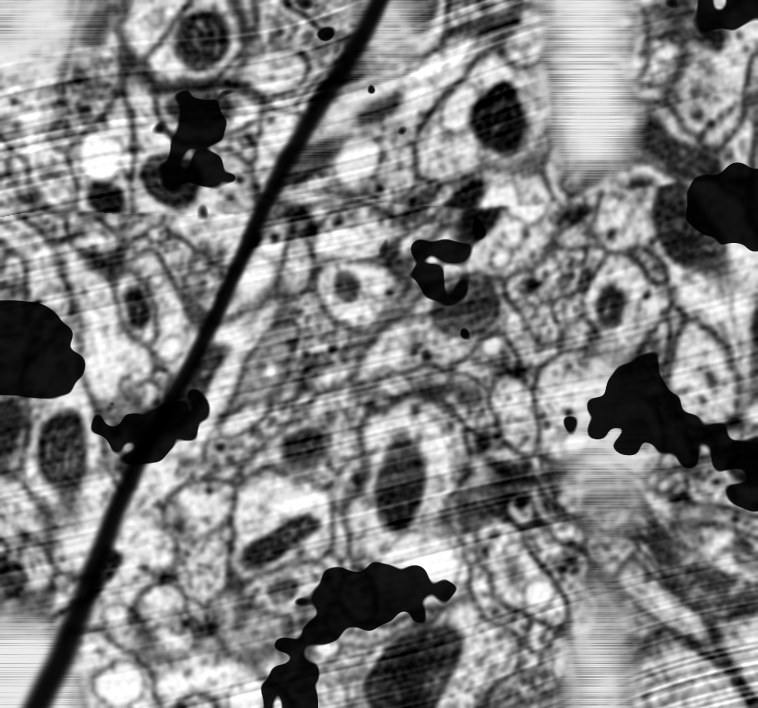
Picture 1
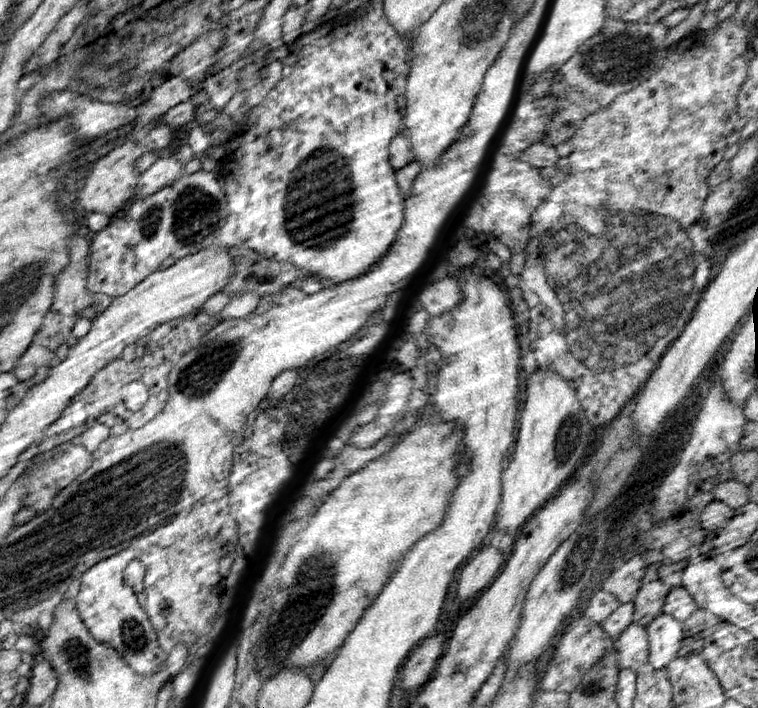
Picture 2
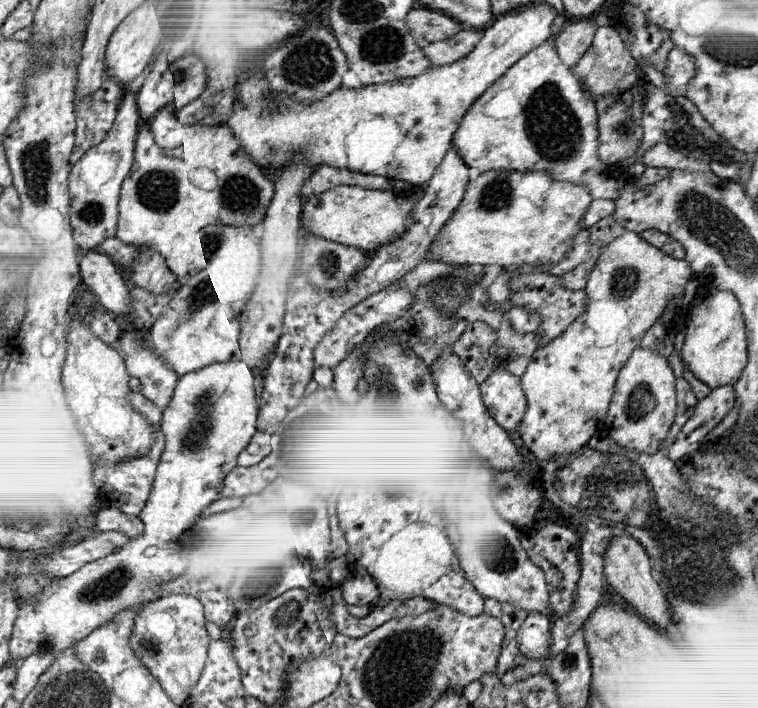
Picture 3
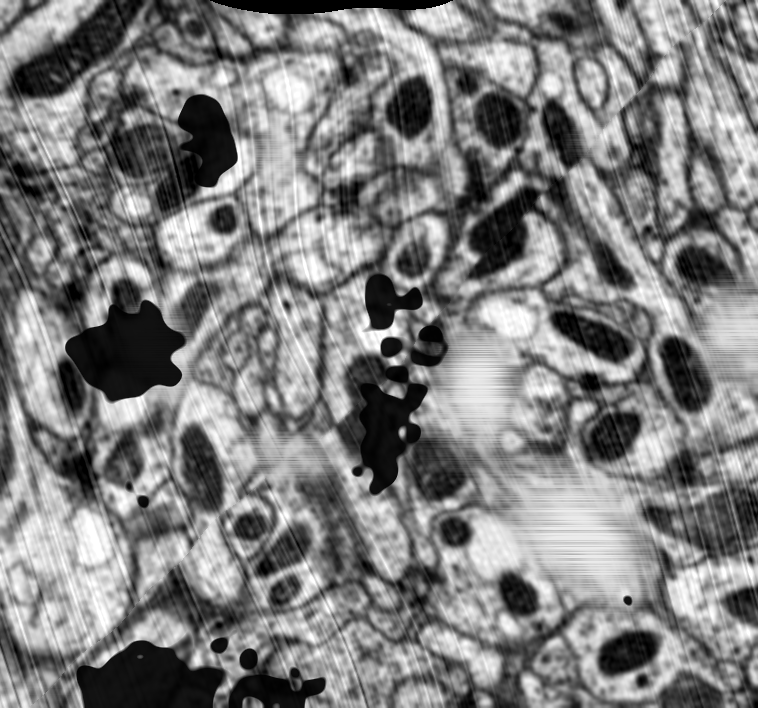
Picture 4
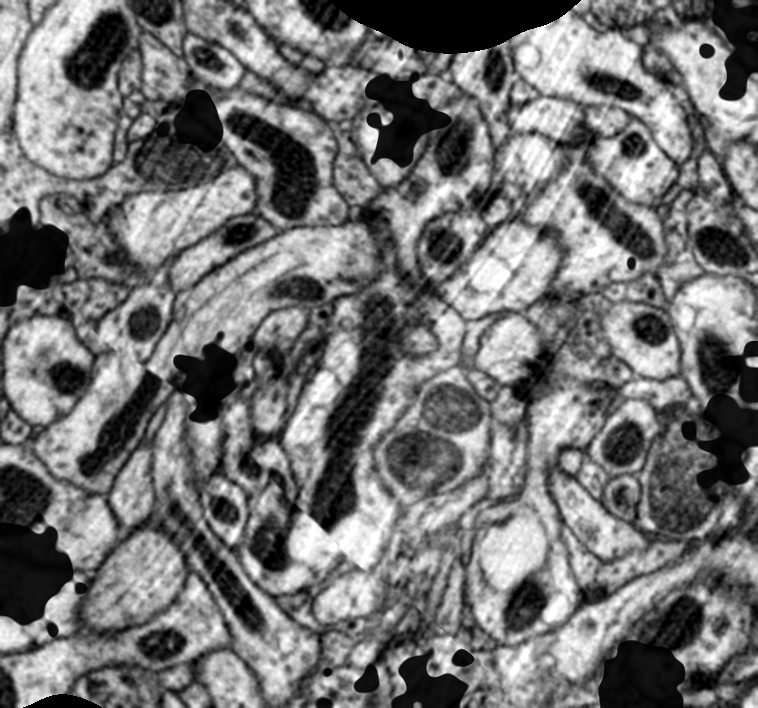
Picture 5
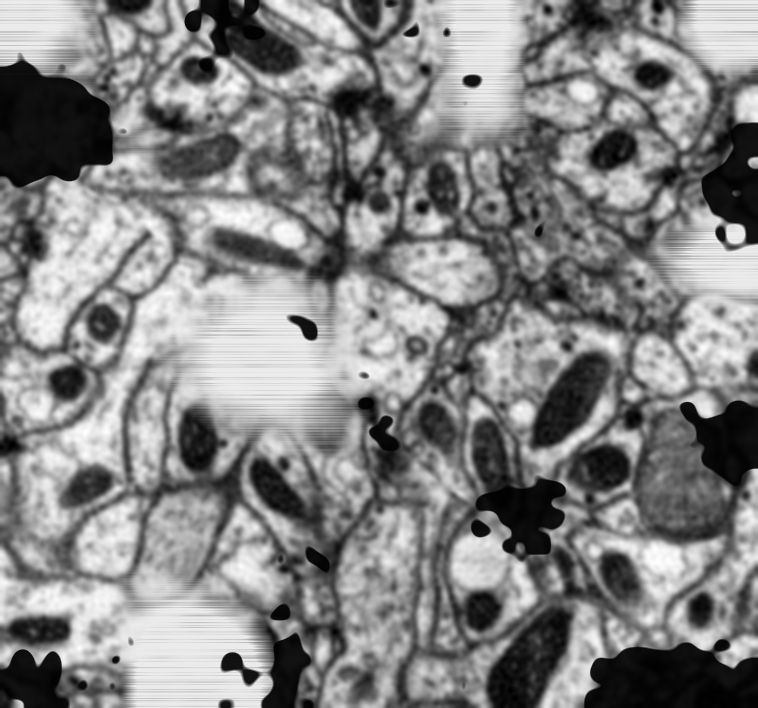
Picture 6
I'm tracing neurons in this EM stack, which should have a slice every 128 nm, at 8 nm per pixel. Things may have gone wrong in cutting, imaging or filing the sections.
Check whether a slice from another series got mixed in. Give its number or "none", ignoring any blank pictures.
2

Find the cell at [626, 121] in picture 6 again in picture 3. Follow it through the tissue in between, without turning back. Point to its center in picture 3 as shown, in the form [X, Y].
[179, 84]

